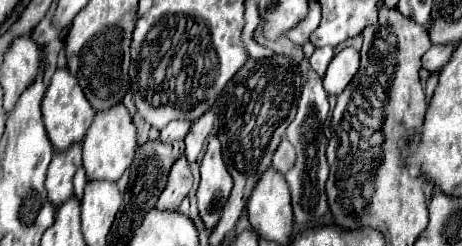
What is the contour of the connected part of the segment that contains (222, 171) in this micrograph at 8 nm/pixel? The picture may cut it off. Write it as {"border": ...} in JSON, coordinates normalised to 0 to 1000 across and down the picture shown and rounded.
{"border":[[[468,553],[450,569],[446,626],[433,667],[429,756],[429,854],[450,935],[459,935],[481,870],[481,846],[498,797],[502,724],[481,650],[481,593]]]}

